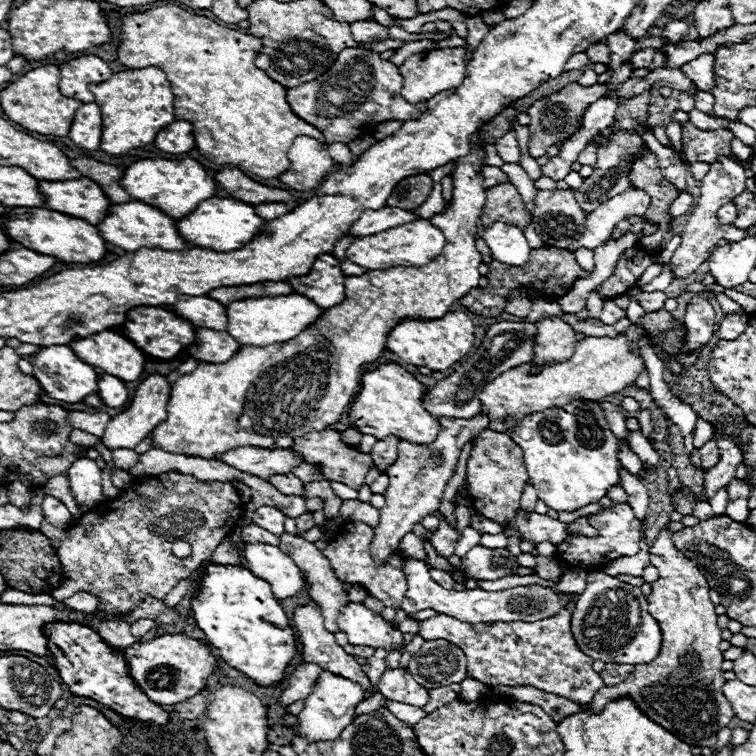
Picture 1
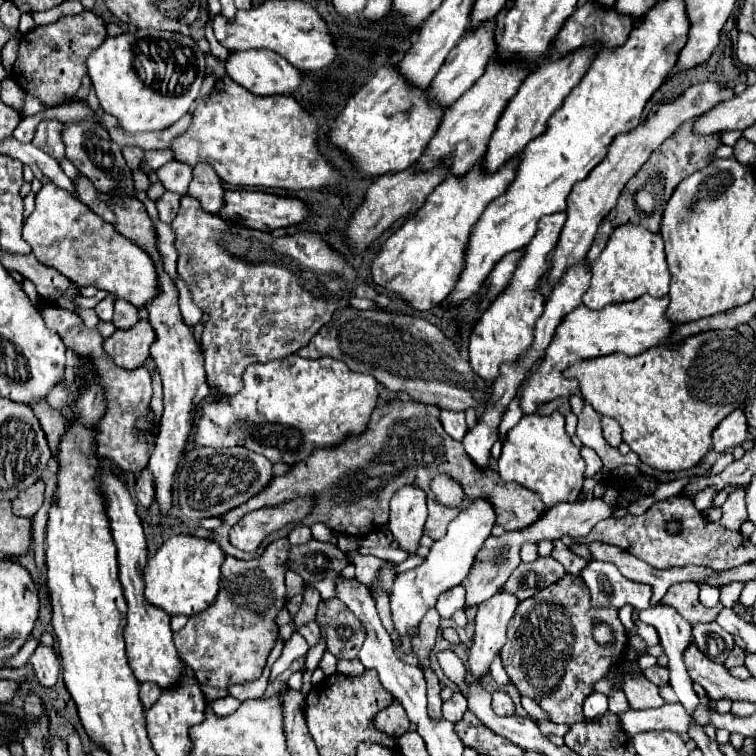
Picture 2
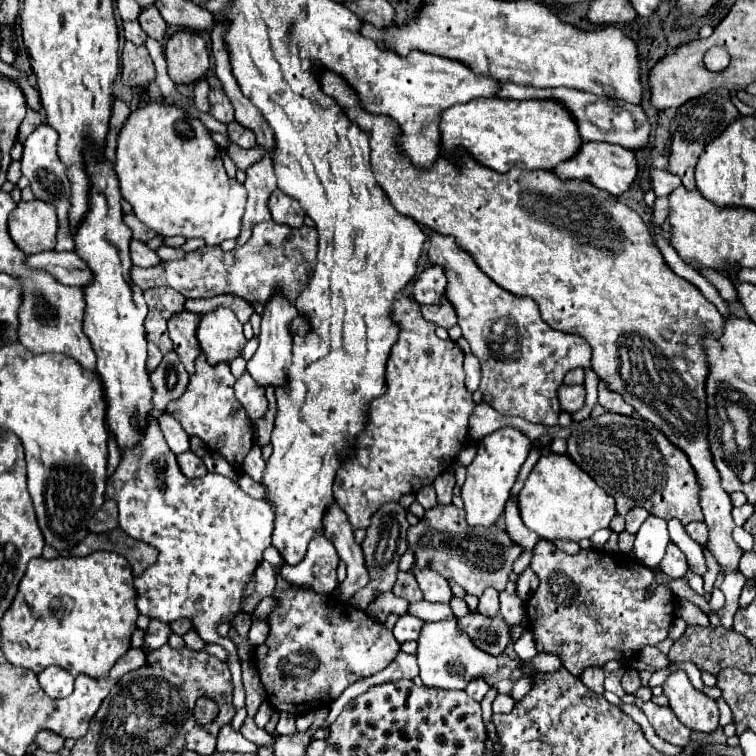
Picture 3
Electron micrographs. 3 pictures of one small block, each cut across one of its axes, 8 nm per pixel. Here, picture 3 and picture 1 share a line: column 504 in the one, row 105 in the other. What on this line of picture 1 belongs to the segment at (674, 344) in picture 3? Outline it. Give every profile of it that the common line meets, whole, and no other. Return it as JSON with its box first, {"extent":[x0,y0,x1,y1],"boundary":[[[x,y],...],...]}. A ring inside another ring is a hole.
{"extent":[118,4,326,180],"boundary":[[[166,4],[150,8],[140,14],[122,18],[118,60],[128,68],[156,66],[166,72],[166,78],[174,92],[174,118],[186,120],[194,128],[194,142],[198,152],[214,164],[228,164],[242,172],[252,172],[264,180],[278,178],[288,170],[288,148],[298,134],[308,134],[326,144],[324,134],[318,128],[298,118],[286,100],[286,88],[274,82],[264,70],[254,64],[256,54],[264,48],[262,40],[252,34],[242,34],[232,28],[220,26],[206,16],[190,14],[178,6]]]}

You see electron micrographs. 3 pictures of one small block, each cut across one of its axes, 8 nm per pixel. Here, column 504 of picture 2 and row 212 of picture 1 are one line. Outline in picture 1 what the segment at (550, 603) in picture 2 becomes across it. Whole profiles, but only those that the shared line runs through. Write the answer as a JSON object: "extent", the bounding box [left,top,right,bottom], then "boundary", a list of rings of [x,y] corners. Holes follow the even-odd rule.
{"extent":[612,148,678,250],"boundary":[[[646,148],[642,156],[634,158],[628,178],[630,178],[630,184],[632,184],[632,188],[638,188],[638,190],[644,190],[644,192],[648,192],[648,196],[650,196],[650,208],[648,208],[648,210],[646,210],[642,216],[638,216],[638,218],[630,216],[630,218],[624,218],[624,220],[620,220],[620,224],[618,224],[618,226],[614,228],[614,232],[612,232],[612,240],[618,240],[618,238],[626,236],[634,224],[638,224],[638,222],[646,220],[648,224],[654,224],[654,226],[658,226],[658,230],[656,230],[652,236],[648,236],[648,250],[658,250],[658,248],[662,246],[662,242],[664,242],[666,234],[670,232],[670,224],[672,224],[672,220],[674,220],[674,218],[670,216],[670,206],[672,206],[672,202],[676,200],[676,196],[678,196],[678,190],[676,190],[676,188],[674,188],[674,186],[672,186],[672,184],[670,184],[670,182],[668,182],[668,180],[662,176],[662,172],[660,172],[660,168],[658,168],[656,154],[654,154],[650,148]]]}

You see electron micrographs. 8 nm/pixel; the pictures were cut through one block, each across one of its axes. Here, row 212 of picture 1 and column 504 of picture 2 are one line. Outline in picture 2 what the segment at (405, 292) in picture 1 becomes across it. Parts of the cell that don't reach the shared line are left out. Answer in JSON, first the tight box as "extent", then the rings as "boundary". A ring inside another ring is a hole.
{"extent":[498,412,584,508],"boundary":[[[560,412],[522,416],[520,422],[502,440],[502,456],[498,460],[498,474],[506,482],[516,482],[528,490],[538,492],[548,508],[560,502],[576,502],[582,490],[582,482],[584,482],[584,460],[580,456],[580,450],[572,444],[570,436],[564,430],[564,416]]]}

